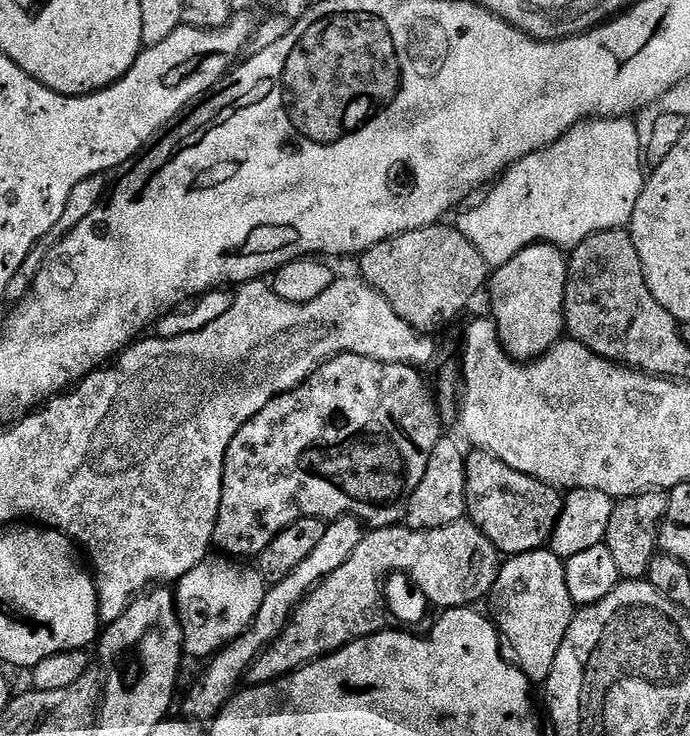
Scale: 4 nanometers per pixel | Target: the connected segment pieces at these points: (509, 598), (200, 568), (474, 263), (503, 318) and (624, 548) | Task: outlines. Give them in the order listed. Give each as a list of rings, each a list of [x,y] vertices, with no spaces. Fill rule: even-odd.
[[[551,550],[527,552],[505,559],[490,593],[490,619],[500,635],[504,659],[533,685],[543,685],[554,666],[558,646],[574,615],[574,605],[566,590],[565,561]]]
[[[216,554],[194,566],[174,584],[174,615],[180,625],[182,652],[185,657],[211,658],[231,644],[254,622],[264,601],[266,585],[255,567],[233,562]]]
[[[433,226],[430,228],[419,228],[418,230],[410,230],[406,234],[398,234],[394,238],[386,238],[386,242],[378,242],[378,246],[374,246],[370,250],[366,250],[359,257],[360,272],[358,272],[359,279],[363,280],[369,288],[374,289],[378,294],[382,294],[382,298],[386,298],[386,302],[390,302],[390,306],[394,310],[394,314],[398,317],[403,324],[408,325],[413,332],[421,334],[436,334],[439,328],[447,326],[451,320],[456,320],[464,312],[464,307],[475,298],[476,295],[481,295],[482,289],[485,287],[486,281],[489,279],[490,272],[486,267],[480,255],[468,245],[467,240],[460,235],[455,227],[444,228],[445,226]]]
[[[531,244],[491,273],[486,284],[486,296],[488,292],[488,300],[492,303],[490,319],[496,326],[496,339],[509,357],[518,362],[531,362],[549,352],[552,345],[561,339],[565,331],[567,277],[565,253],[549,244]]]
[[[660,490],[643,492],[637,496],[625,496],[613,503],[610,526],[606,526],[604,544],[614,558],[614,566],[618,566],[621,581],[643,581],[649,575],[651,562],[658,552],[660,523],[664,520],[667,505],[668,497]]]

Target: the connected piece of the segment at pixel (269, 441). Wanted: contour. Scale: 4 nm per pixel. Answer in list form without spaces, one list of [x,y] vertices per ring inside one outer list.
[[[342,354],[334,357],[333,360],[328,360],[318,370],[314,370],[314,374],[307,376],[294,390],[284,392],[280,396],[275,396],[270,402],[266,402],[266,406],[262,406],[262,410],[258,410],[258,414],[254,414],[254,418],[250,418],[250,422],[246,422],[242,430],[234,434],[234,442],[230,442],[224,455],[220,509],[212,535],[215,551],[228,558],[248,558],[244,556],[255,558],[262,550],[266,550],[266,546],[270,546],[270,542],[279,532],[286,530],[286,526],[302,518],[331,522],[339,520],[341,516],[353,516],[361,525],[369,529],[399,525],[406,516],[406,501],[418,486],[418,482],[422,480],[430,454],[442,438],[439,428],[441,425],[438,423],[437,401],[433,393],[432,396],[428,393],[423,378],[416,372],[419,371],[411,364],[383,364],[374,358],[366,358],[358,354]]]

